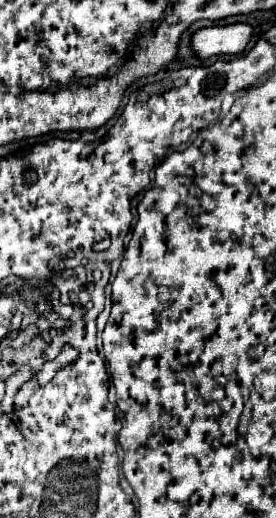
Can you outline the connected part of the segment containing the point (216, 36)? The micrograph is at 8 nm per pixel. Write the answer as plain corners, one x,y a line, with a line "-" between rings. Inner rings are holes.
249,24
201,28
191,36
191,50
201,60
221,54
239,54
245,50
251,32
253,28

